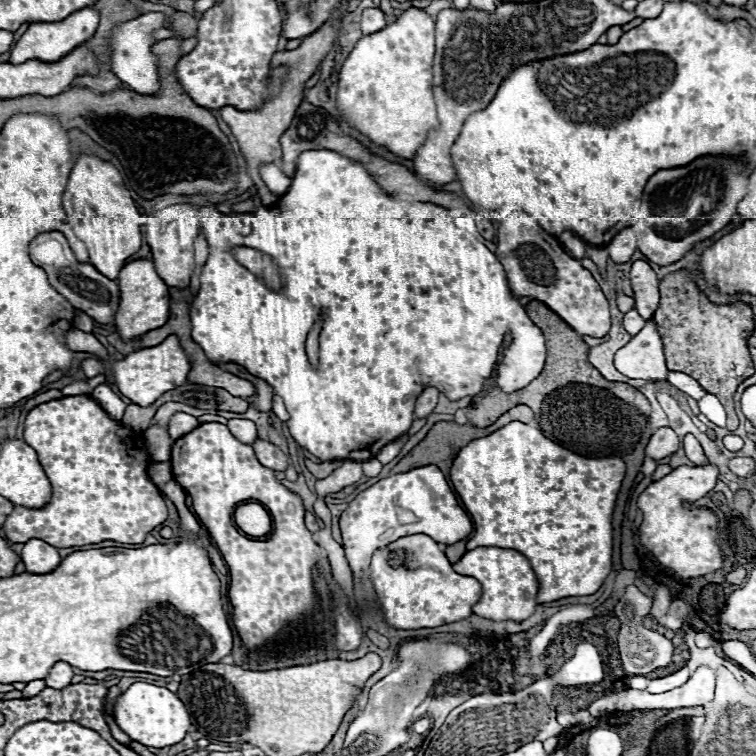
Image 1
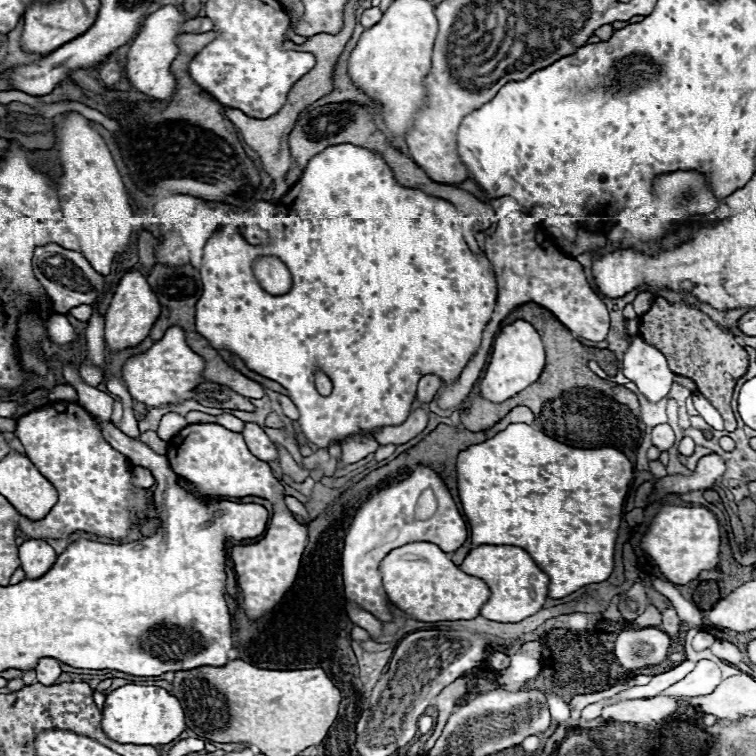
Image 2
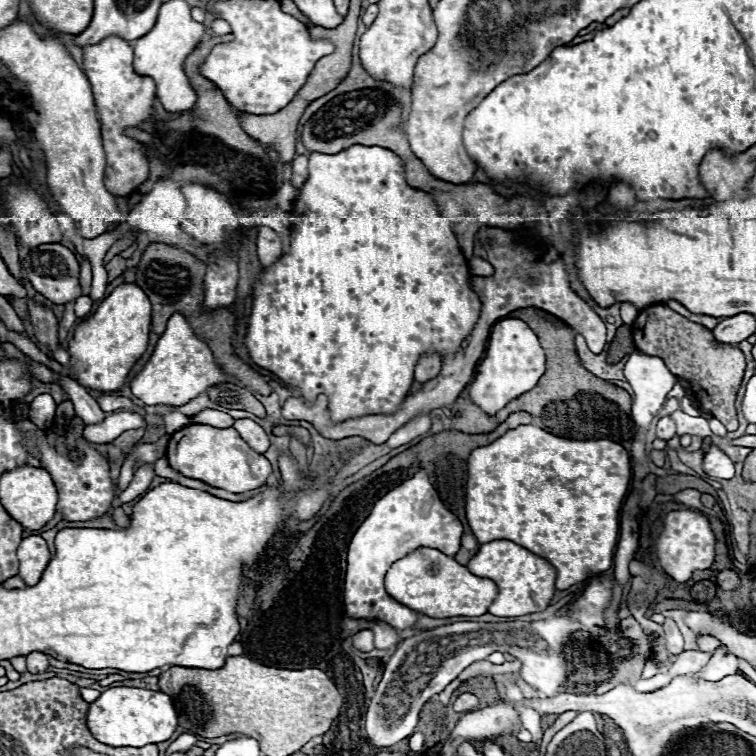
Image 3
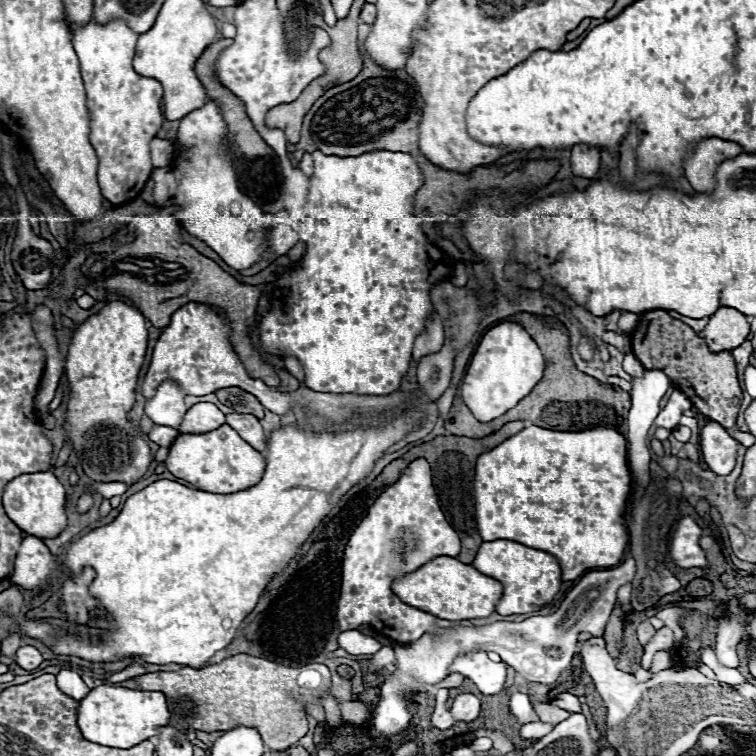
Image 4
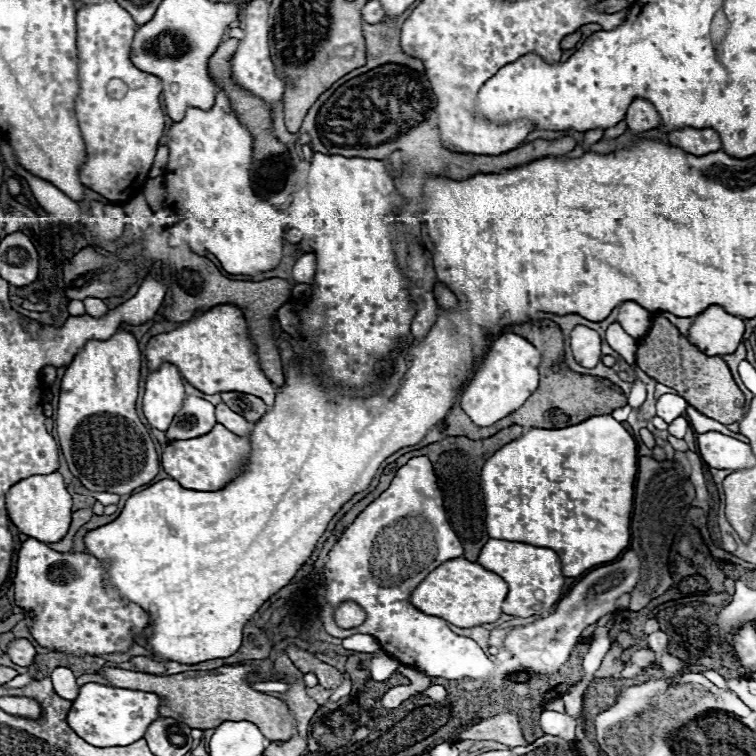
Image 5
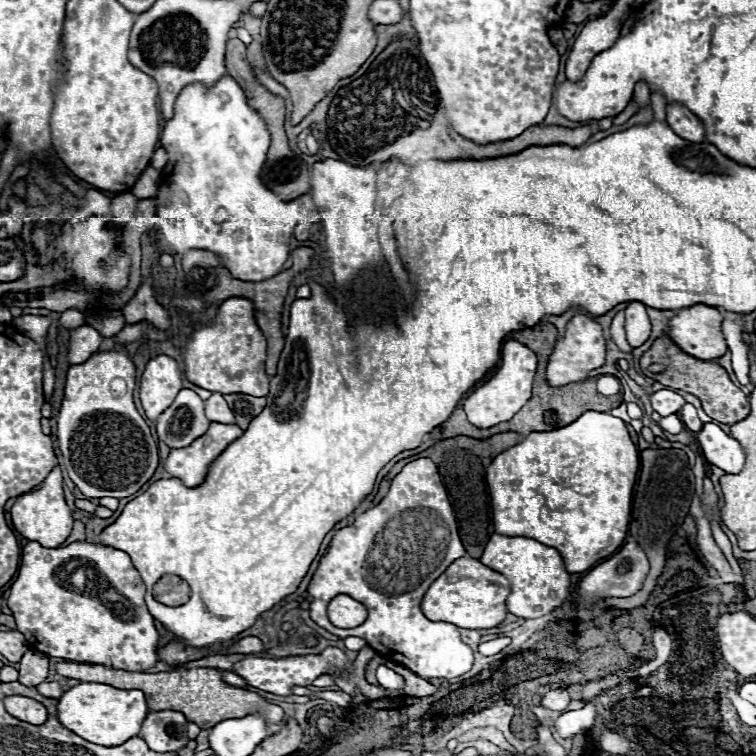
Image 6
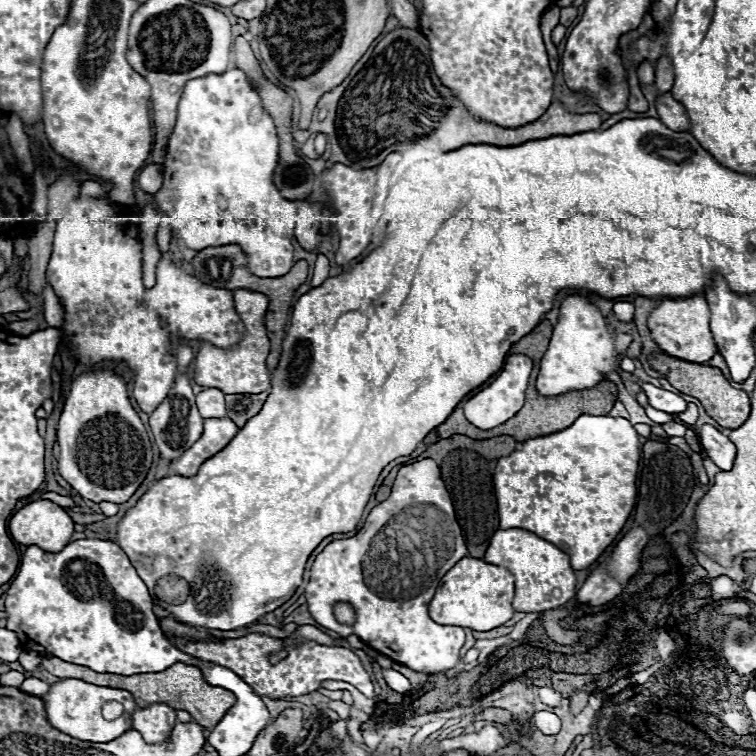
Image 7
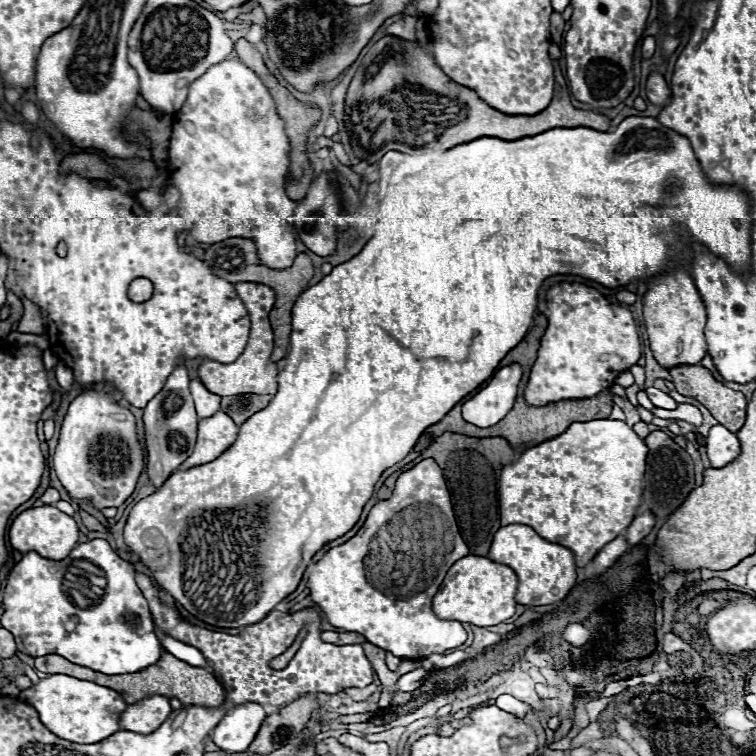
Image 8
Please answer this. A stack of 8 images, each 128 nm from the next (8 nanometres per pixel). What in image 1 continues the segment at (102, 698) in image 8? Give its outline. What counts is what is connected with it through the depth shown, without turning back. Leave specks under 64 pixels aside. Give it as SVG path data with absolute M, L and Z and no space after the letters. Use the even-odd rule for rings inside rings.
M136 682L132 684L116 702L114 708L114 718L118 726L136 742L152 748L168 748L184 740L188 734L188 728L192 726L190 714L184 706L184 702L170 692L168 688L146 684L146 682Z

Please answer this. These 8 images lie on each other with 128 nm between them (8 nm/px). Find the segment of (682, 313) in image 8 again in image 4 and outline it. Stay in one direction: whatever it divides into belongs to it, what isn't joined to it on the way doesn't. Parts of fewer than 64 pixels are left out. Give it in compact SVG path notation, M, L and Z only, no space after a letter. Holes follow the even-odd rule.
M720 308L710 316L708 326L700 332L712 352L734 350L750 334L750 324L744 314L734 308Z

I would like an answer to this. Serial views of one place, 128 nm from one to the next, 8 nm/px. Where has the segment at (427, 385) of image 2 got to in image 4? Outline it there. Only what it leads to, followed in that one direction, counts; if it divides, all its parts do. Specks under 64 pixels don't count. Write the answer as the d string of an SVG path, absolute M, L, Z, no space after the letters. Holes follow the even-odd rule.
M438 316L432 318L432 322L426 326L426 330L416 338L414 342L414 362L420 364L424 356L438 354L444 344L444 330L442 330L442 320Z

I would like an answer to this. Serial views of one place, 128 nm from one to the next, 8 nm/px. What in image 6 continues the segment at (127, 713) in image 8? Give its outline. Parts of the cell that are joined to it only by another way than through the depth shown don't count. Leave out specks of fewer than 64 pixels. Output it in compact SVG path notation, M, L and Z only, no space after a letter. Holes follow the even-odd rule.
M150 712L142 724L140 736L154 752L178 752L188 744L186 724L188 720L182 712Z

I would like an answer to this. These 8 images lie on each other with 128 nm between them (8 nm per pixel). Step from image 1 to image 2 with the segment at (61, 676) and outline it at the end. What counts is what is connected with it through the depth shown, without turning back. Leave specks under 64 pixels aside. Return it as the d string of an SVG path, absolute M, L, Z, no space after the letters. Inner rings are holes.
M42 658L36 666L36 676L38 676L38 682L44 684L44 686L52 686L56 684L56 680L60 678L62 674L62 668L60 668L60 662L54 660L54 658Z

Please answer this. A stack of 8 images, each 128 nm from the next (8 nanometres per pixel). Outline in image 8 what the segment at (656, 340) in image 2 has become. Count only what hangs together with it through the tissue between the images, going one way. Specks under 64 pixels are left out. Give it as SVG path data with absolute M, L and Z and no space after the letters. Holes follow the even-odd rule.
M674 366L668 370L672 374L672 382L676 386L676 390L682 394L682 396L688 396L688 398L696 398L700 404L704 404L710 414L722 424L726 426L730 432L738 432L742 426L744 426L744 420L746 420L746 396L742 392L736 392L736 390L730 390L726 388L722 382L718 382L712 372L704 366Z

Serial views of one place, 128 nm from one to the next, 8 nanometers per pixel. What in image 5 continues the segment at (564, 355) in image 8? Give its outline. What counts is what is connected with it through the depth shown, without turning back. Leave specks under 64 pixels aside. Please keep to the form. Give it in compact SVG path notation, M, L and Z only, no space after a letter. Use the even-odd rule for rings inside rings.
M576 326L570 334L570 348L574 354L574 360L584 368L594 368L600 362L600 336L598 332Z

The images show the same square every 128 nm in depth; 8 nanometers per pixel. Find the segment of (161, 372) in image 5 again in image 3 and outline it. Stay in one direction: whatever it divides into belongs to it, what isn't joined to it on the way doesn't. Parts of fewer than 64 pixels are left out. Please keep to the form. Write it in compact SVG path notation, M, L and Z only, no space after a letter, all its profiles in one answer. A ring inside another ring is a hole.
M168 412L162 416L164 428L168 434L174 434L174 430L180 430L182 426L188 426L191 423L191 417L184 416L180 412Z

